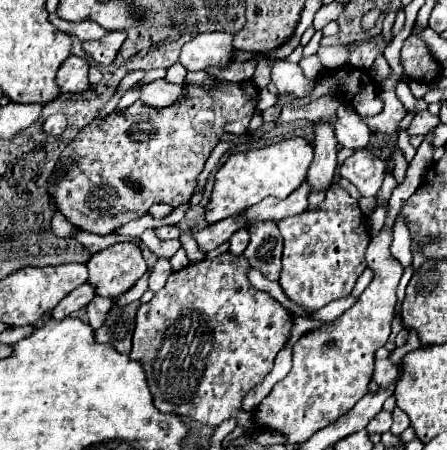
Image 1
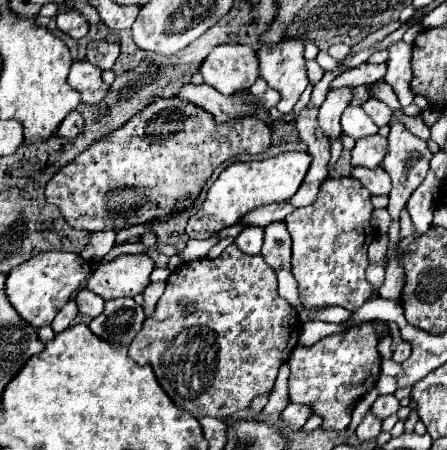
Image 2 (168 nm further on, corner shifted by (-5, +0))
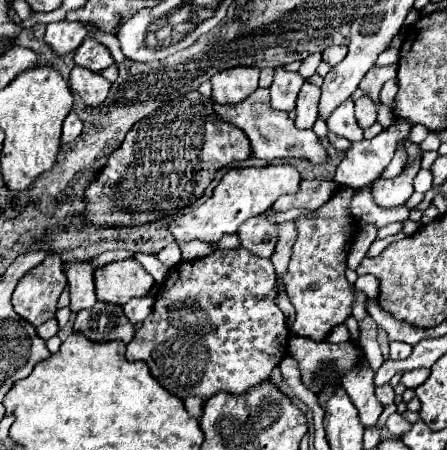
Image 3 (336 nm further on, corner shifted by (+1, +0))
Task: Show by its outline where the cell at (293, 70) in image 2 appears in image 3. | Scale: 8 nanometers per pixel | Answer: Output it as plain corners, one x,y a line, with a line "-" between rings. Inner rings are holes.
276,68
274,82
272,82
272,86
270,86
272,106
274,106
276,110
284,110
284,112
294,110
296,96
298,96
302,84
304,84
304,78
302,78
300,74
286,72
284,68

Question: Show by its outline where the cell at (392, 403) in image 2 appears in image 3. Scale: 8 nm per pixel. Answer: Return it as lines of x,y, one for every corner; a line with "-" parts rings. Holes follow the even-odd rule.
390,384
378,386
378,388
376,388
376,398
380,400
380,404
382,404
382,406
392,404
392,402
394,402
394,388
392,388

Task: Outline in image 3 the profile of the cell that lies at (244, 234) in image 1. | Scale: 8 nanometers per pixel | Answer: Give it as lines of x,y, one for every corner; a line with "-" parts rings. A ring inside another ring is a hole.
254,216
240,226
238,238
248,252
260,258
272,258
272,248
276,248
276,228
278,224
274,220

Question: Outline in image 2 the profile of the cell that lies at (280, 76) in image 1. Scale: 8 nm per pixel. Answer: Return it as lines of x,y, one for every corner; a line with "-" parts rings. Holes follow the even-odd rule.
360,64
356,68
350,68
346,72
342,72
340,76
336,76
330,84
330,88
344,88
344,86
370,86
372,80
382,80
386,74
386,64

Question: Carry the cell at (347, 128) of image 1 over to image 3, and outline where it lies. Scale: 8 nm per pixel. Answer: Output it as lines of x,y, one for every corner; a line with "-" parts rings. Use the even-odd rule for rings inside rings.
348,98
344,100
332,114
330,118
326,120
328,124
328,130
338,134
338,136
344,136
352,142
360,140
362,138
362,128
356,124
356,118
354,118
354,100

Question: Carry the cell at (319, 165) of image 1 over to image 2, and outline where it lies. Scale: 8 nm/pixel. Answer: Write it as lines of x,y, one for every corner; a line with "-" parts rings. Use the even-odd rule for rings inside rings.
336,88
330,90
324,104
318,110
318,128
322,128
324,136
334,142
342,136
340,130
340,116
344,108
352,102
352,88

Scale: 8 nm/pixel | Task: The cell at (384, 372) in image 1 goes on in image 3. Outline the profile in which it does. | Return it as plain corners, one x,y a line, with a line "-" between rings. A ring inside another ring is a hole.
390,342
390,358
392,360
404,360
412,352
412,346
406,342

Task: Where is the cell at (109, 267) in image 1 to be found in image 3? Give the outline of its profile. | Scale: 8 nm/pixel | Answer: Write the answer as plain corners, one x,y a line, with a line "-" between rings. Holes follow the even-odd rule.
134,258
98,268
94,282
98,300
118,306
124,306
130,298
146,296
154,286
154,278

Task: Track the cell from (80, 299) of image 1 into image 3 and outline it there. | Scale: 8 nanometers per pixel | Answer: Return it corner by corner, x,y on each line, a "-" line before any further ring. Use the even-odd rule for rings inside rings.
56,318
46,320
44,324
40,324
40,326
36,328
36,332
42,336
42,340
48,340
48,338
56,336
56,334
58,334
58,322
56,322

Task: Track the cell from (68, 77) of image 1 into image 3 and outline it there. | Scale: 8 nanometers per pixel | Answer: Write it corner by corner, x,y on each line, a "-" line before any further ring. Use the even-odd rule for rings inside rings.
74,66
70,72
72,92
76,92
84,100
84,104
90,108
100,106
106,100
110,86
112,84
106,78
102,78
98,72
90,72
80,66

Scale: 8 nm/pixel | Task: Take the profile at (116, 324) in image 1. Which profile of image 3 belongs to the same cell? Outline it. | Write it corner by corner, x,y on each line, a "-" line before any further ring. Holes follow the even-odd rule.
96,302
90,310
80,310
74,320
74,330
82,332
92,342
120,340
128,344
134,336
134,326
116,304

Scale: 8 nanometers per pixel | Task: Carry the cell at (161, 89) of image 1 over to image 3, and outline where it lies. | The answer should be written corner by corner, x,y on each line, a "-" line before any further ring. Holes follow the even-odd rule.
258,88
254,94
250,94
246,100
242,100
236,106
234,104
230,104
230,106
214,104
214,106
216,106
218,116
224,122
230,122
230,124
244,130
250,140
254,158
260,158
260,160
304,158
304,160
310,160
314,164
324,164
326,162
326,150
322,148
317,135
313,130
298,130
287,112
274,110
270,106
270,90
268,88
-
264,124
272,124
272,126
264,126
-
270,130
274,132
272,136
270,136

